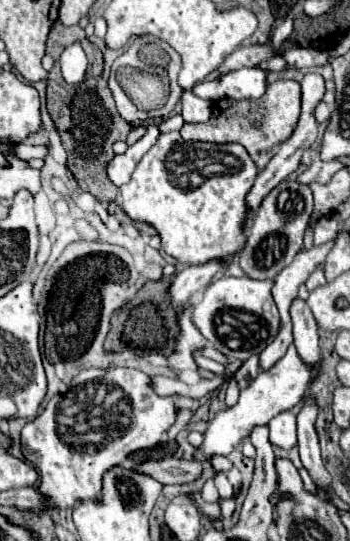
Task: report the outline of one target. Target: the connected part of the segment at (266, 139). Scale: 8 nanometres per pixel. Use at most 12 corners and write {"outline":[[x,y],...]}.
{"outline":[[275,81],[255,101],[213,103],[185,123],[185,141],[241,143],[247,153],[287,141],[301,87]]}

